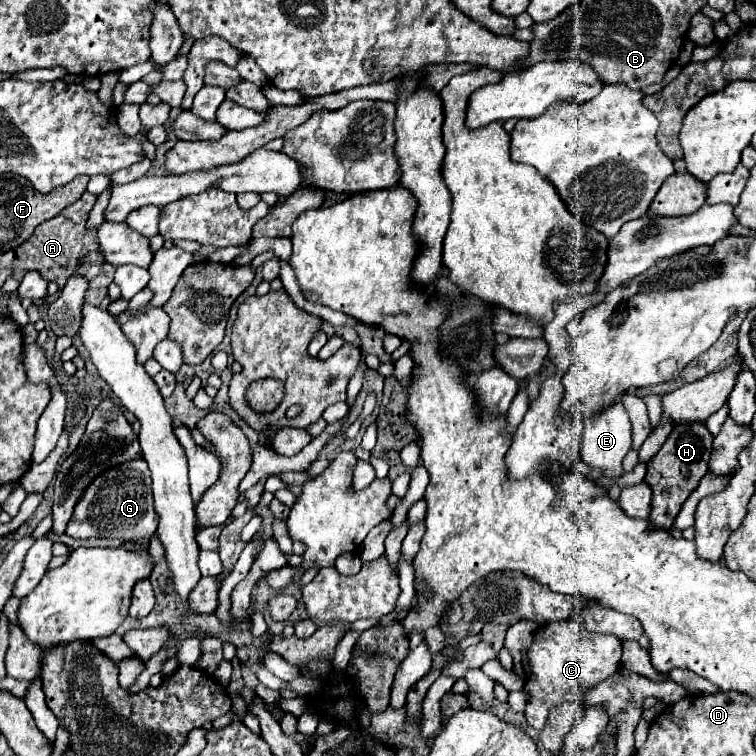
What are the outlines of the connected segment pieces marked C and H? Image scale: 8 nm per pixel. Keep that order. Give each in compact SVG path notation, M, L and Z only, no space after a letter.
M558 620L548 622L544 628L538 628L534 642L528 648L528 662L532 666L532 676L524 684L528 694L526 722L532 728L544 728L552 708L564 702L576 702L584 710L586 692L618 672L622 658L622 644L616 636L596 636L584 632L576 620Z
M676 422L674 430L670 432L668 440L660 446L660 450L652 456L652 460L646 464L646 478L644 482L652 488L652 516L650 522L654 528L670 530L674 524L674 518L678 516L682 504L692 494L692 490L698 488L700 480L708 472L708 460L712 452L712 434L708 432L706 424L688 424L688 422Z

